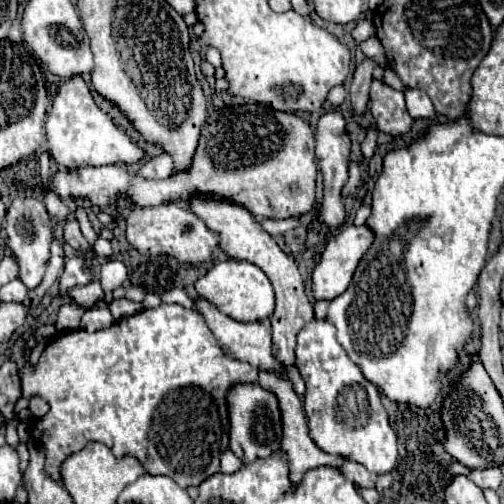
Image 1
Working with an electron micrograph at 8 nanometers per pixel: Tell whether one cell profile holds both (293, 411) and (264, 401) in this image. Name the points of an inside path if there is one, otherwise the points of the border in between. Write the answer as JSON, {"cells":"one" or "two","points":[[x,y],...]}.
{"cells":"two","points":[[258,384],[262,389],[273,393],[278,400],[282,420],[280,450]]}

